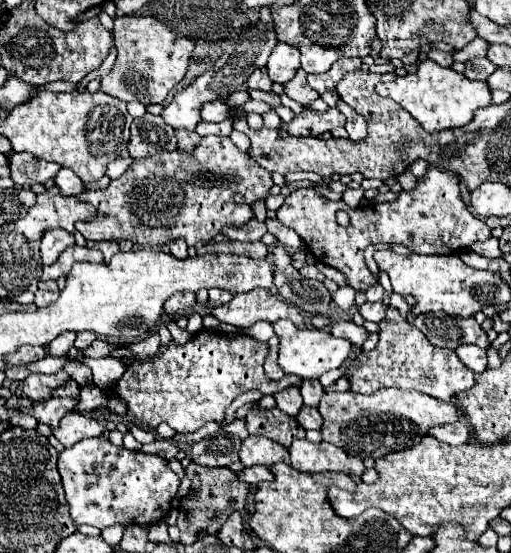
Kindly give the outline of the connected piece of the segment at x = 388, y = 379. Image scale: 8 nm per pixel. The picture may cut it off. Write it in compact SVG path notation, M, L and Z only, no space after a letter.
M395 308L379 322L379 342L371 352L359 352L347 364L347 380L353 392L373 394L379 388L407 388L419 390L433 398L453 402L457 392L467 392L475 384L475 374L463 366L453 350L433 346L413 324L409 324Z

